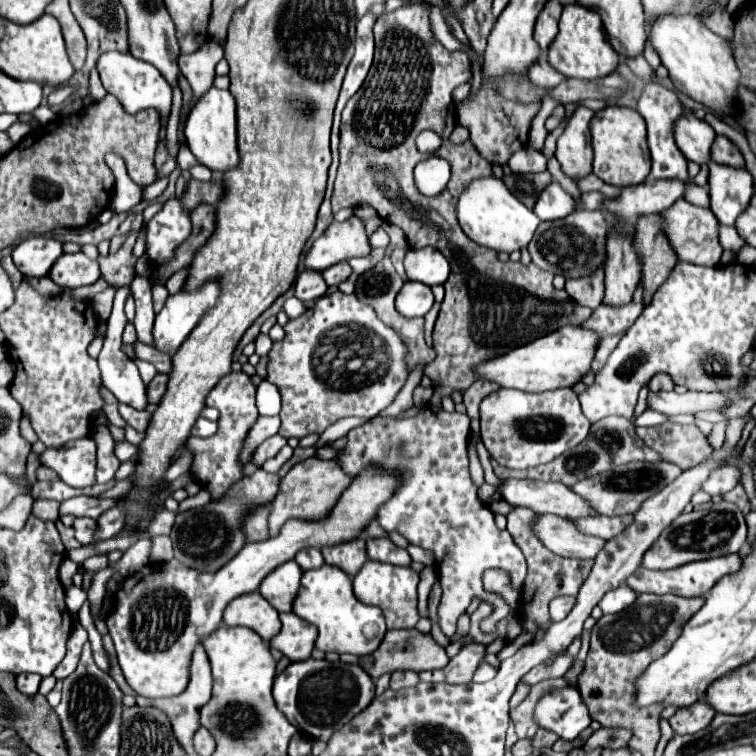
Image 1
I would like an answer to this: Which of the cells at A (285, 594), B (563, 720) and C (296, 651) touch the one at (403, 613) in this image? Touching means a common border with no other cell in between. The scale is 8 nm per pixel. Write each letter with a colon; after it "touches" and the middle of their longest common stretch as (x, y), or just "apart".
A: apart
B: apart
C: apart

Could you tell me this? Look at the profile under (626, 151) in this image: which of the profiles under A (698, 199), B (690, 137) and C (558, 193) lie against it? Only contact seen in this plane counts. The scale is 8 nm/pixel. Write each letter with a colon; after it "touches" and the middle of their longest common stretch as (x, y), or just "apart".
A: touches (646, 138)
B: apart
C: apart

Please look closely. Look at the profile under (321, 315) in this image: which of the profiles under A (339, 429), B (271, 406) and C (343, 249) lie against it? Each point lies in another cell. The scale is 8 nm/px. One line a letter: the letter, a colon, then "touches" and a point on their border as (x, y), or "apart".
A: touches (346, 417)
B: touches (278, 391)
C: apart

